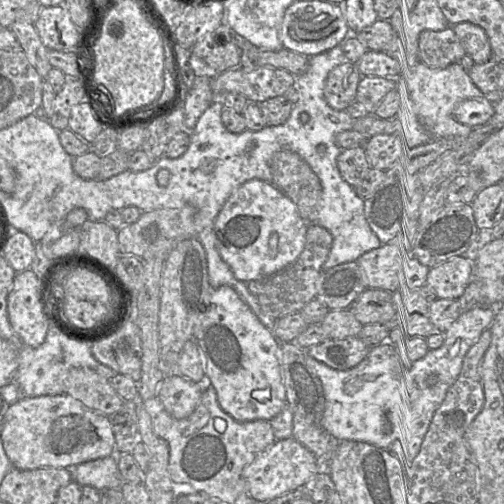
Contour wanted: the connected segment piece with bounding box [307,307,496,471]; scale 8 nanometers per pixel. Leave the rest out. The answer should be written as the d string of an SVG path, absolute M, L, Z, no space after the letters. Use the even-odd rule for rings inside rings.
M477 307L462 312L444 332L443 345L435 350L428 350L422 359L413 362L409 368L404 367L397 350L389 341L370 347L370 352L360 364L344 371L332 369L308 356L307 362L320 379L325 395L325 407L320 418L320 425L337 439L364 442L392 451L400 461L403 470L406 471L406 466L410 465L420 451L436 410L458 378L466 353L479 340L482 333L489 329L495 313L496 307ZM403 444L419 445L415 447L411 461L406 456L406 448Z

